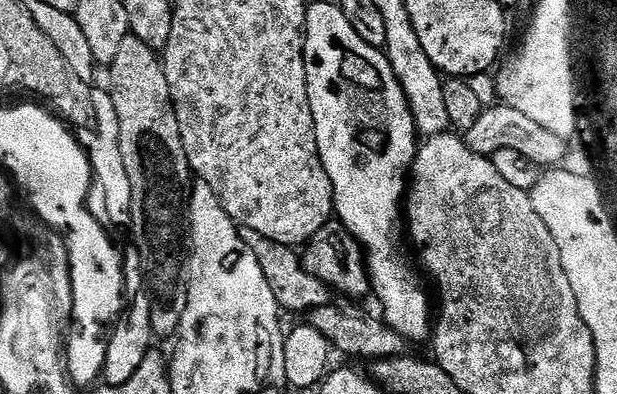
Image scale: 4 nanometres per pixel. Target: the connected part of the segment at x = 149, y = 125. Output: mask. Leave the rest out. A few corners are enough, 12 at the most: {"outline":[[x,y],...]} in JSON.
{"outline":[[160,53],[109,65],[149,328],[187,305],[193,173]]}

